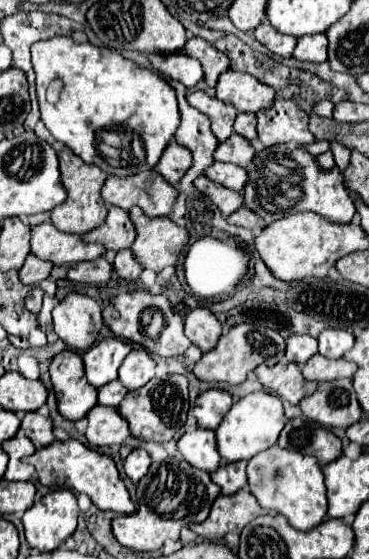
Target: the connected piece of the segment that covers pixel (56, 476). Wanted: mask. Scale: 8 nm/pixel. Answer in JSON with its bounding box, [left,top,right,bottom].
[25,439,135,513]

